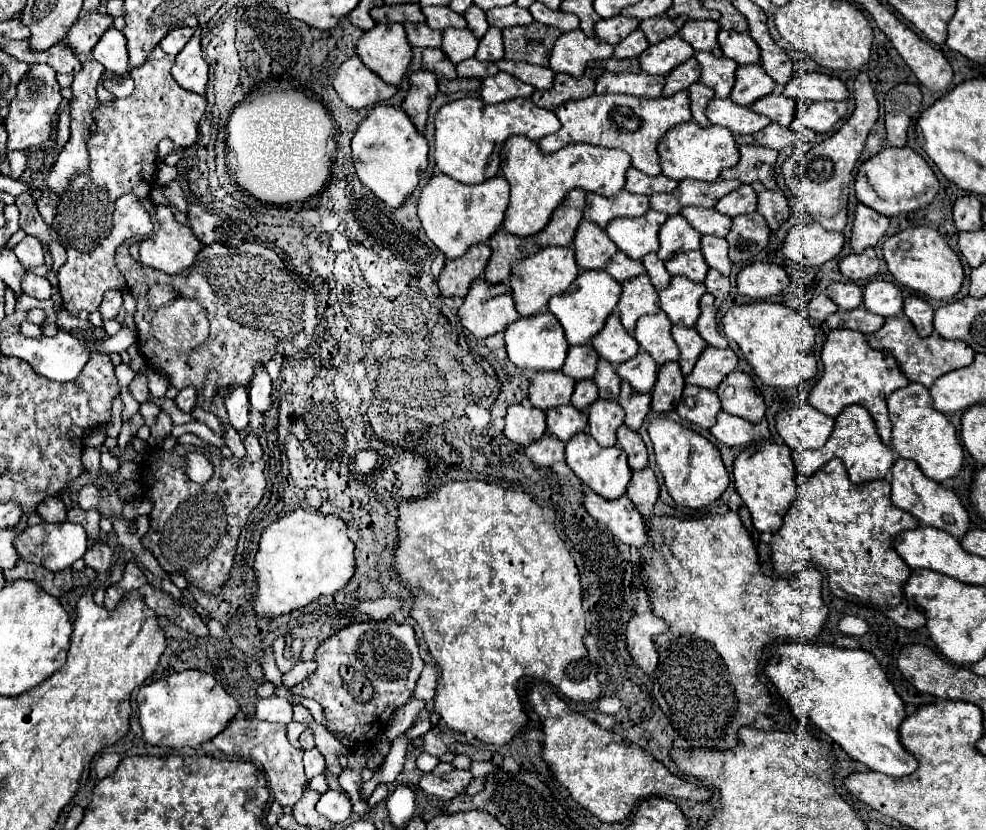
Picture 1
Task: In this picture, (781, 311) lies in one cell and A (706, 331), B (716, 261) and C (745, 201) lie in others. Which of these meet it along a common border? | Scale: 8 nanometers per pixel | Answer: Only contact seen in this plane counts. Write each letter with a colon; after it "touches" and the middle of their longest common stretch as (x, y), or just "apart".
A: touches (722, 331)
B: apart
C: apart

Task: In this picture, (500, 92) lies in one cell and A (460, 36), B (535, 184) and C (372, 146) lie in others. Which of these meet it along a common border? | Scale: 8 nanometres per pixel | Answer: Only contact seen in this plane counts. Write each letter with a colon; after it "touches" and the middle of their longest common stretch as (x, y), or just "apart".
A: apart
B: apart
C: apart

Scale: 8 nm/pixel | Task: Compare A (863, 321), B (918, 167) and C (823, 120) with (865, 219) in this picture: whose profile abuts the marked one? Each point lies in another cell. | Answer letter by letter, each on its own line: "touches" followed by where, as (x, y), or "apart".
A: apart
B: touches (873, 209)
C: apart

